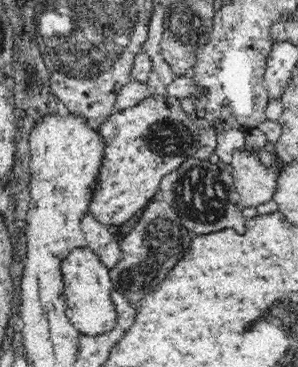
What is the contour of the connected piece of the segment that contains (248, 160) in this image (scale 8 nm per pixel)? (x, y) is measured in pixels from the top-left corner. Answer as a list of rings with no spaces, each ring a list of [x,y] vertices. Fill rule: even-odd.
[[[245,145],[237,147],[232,157],[232,177],[243,208],[272,200],[278,177],[275,168],[265,166],[259,153]]]

